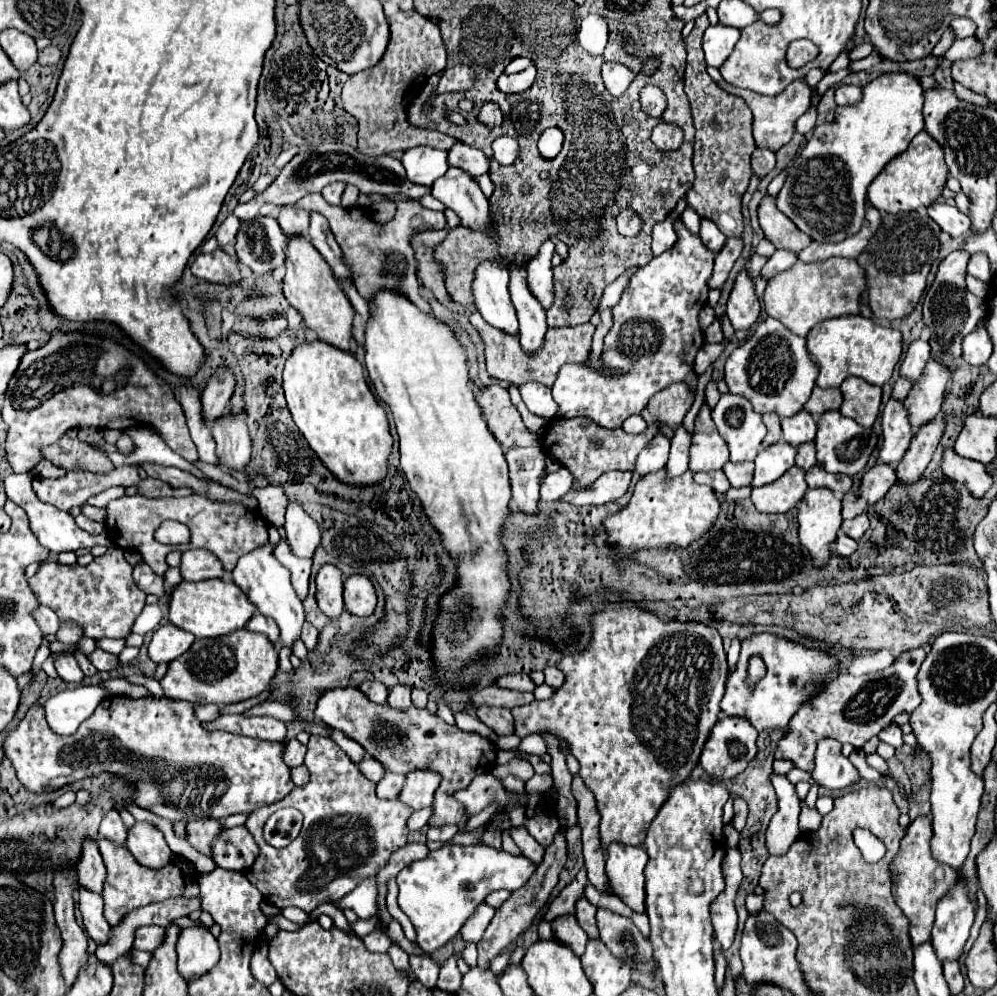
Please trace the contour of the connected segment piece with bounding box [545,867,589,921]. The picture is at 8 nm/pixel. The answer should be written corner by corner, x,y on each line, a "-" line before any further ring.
583,867
577,877
559,893
559,897
549,905
547,913
545,913
545,919
547,921
553,921
555,917
559,915
569,915
569,913
575,913
575,903
585,895
585,887
587,887
589,879
587,879
587,869

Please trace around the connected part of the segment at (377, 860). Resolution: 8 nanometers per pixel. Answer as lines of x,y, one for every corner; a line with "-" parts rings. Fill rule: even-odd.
311,735
305,767
311,773
309,783
295,787
279,803
251,813
245,827
261,847
255,865
247,871
247,879
275,907
299,907
309,913
325,901
337,901
367,877
377,875
387,865
391,853
407,845
407,819
413,809
399,799
379,799
375,795
375,783
329,737
-
283,807
295,807
303,813
303,829
293,843
277,849
265,843
263,825
273,811

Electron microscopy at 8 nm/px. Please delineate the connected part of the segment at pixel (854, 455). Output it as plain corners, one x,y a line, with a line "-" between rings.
825,411
817,421
817,437
815,437
817,463
829,473
845,473
853,477
867,465
869,455
875,449
875,443
877,435
871,433
871,429
865,429
857,421
843,417
839,411

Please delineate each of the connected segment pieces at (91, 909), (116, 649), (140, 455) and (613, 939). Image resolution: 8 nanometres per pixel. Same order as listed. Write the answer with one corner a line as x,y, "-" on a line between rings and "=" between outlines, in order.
79,887
79,909
87,935
95,939
97,945
105,943
111,925
105,921
103,914
103,897
99,893
91,893
89,889
=
99,639
97,647
109,653
121,653
125,647
125,641
123,639
=
135,427
131,431
127,431
127,435
133,439
135,443
135,451
131,455
121,455
119,452
103,452
111,459
114,466
119,467
126,464
153,463
153,465
165,465
165,467
179,467
185,471
195,473
197,477
205,479
205,475
201,471
197,471
189,461
185,461
183,457
175,455
157,433
153,433
147,427
=
599,907
597,919
601,941
615,957
619,957
623,963
629,963
629,967
641,975
657,975
657,961
653,957
651,941
633,925
629,917

